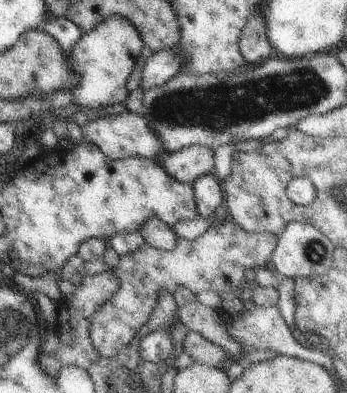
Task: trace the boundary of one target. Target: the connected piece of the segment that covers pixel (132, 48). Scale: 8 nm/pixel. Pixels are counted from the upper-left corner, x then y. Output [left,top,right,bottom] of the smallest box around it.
[70,16,145,108]

